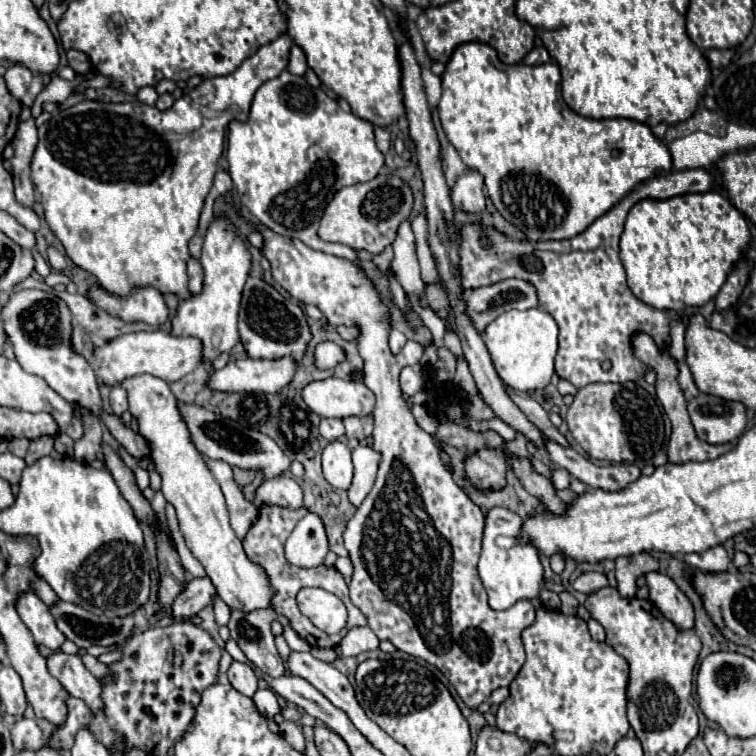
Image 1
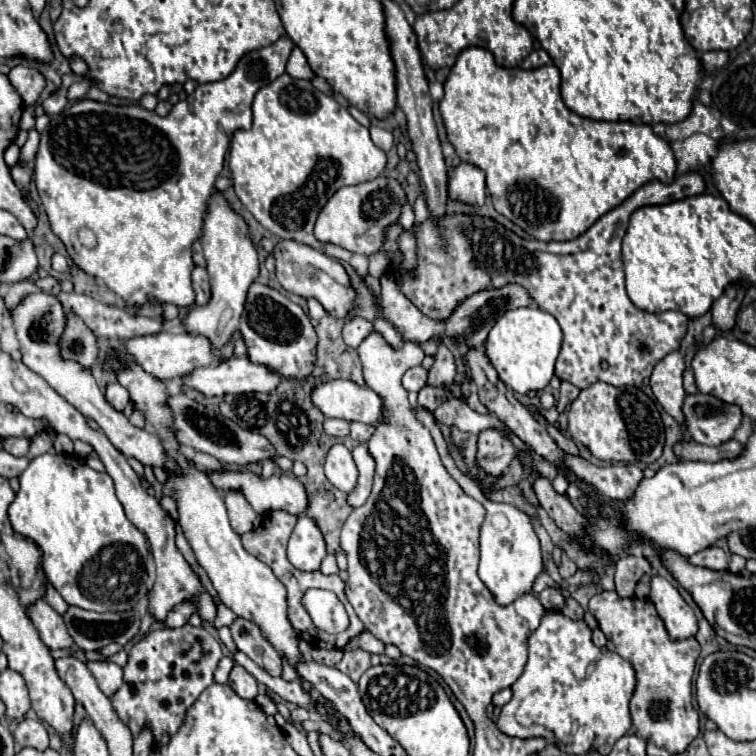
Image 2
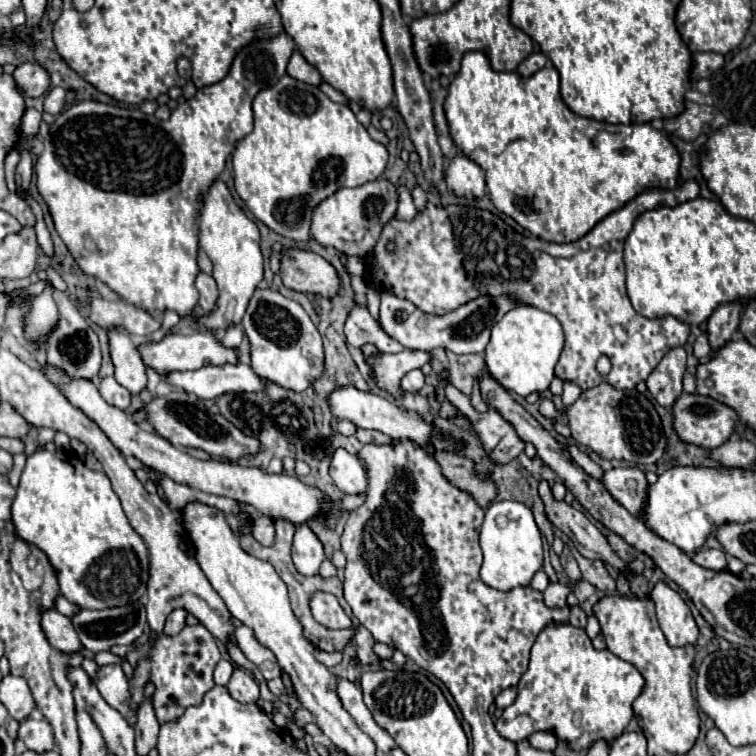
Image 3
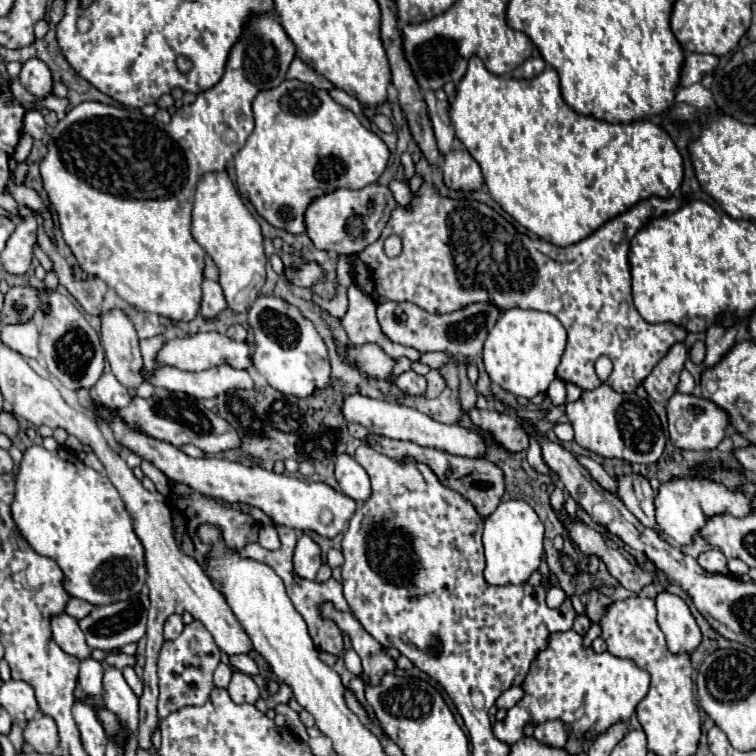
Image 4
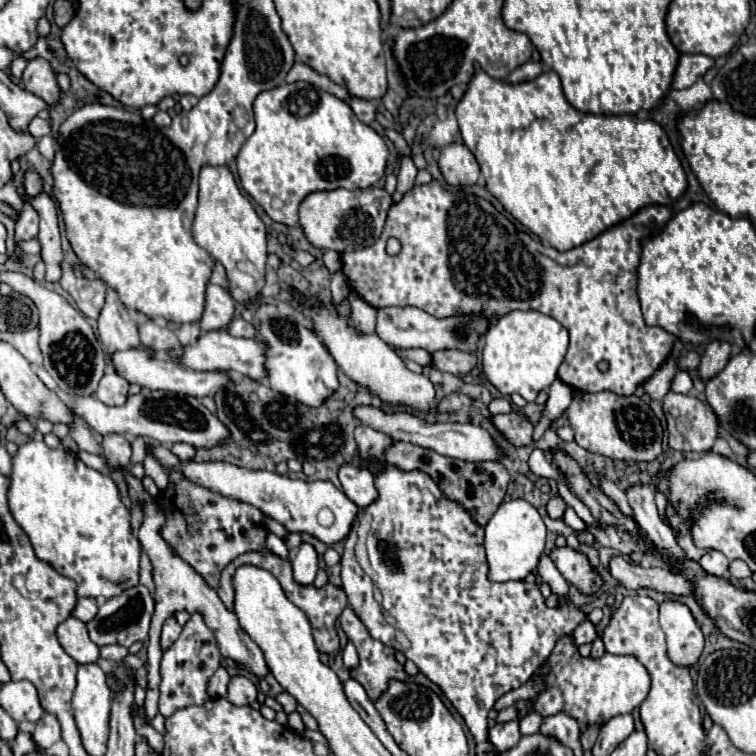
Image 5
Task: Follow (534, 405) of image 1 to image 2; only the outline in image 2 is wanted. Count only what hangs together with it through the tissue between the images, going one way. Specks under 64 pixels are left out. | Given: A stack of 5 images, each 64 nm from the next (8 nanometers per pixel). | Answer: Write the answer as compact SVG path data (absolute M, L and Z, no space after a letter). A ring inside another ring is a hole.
M546 426L546 430L550 432L550 436L556 440L556 444L558 444L564 452L572 452L572 456L580 456L576 444L574 444L570 438L566 438L566 436L556 428L556 426Z

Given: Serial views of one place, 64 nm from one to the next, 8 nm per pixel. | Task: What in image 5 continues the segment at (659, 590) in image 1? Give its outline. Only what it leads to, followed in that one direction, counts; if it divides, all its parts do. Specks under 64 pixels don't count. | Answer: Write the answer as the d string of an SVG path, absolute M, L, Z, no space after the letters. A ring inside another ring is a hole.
M674 600L660 604L660 626L666 634L668 656L676 666L694 666L704 650L704 634L692 612Z

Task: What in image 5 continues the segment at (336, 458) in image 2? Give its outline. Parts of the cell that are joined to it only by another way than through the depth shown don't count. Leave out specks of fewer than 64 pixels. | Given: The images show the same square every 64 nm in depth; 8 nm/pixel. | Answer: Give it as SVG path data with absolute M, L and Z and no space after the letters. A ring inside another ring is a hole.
M348 464L338 470L338 478L342 482L342 492L358 508L366 508L368 504L376 502L376 486L370 470L360 470L354 464Z

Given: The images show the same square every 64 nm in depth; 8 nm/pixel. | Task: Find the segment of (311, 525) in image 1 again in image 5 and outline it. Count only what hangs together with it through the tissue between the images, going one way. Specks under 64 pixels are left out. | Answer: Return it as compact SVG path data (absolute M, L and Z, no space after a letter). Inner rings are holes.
M300 544L300 550L290 560L290 564L292 564L294 580L298 584L310 586L314 582L314 576L318 572L318 556L316 556L316 550L310 544Z

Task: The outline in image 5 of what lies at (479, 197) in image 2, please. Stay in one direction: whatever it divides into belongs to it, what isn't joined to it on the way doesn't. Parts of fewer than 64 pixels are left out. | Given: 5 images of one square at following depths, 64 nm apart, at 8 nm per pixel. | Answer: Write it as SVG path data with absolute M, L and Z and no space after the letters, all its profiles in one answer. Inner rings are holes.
M452 142L442 146L438 166L446 182L452 186L474 184L480 176L480 166L474 154L462 142Z

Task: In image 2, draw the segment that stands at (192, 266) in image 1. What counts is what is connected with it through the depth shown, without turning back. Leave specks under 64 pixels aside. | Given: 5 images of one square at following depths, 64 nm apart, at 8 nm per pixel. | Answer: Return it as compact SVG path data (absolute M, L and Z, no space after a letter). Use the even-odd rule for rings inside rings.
M200 266L194 268L194 272L192 272L192 286L194 286L194 292L196 292L196 304L206 304L208 296L212 296L210 276L208 276L206 268L200 268Z

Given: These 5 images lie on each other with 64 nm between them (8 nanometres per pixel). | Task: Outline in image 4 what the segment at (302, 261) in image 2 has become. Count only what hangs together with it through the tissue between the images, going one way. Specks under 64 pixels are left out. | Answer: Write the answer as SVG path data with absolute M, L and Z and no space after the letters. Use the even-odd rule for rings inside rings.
M304 264L300 270L286 270L286 276L298 286L312 286L322 280L322 270L318 264Z

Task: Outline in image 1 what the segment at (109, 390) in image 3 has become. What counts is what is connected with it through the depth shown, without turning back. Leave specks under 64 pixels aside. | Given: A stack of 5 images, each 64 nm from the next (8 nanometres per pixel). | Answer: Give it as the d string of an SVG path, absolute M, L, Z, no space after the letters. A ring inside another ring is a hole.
M120 384L112 386L112 390L110 390L110 408L118 416L122 416L122 412L128 410L128 394Z

